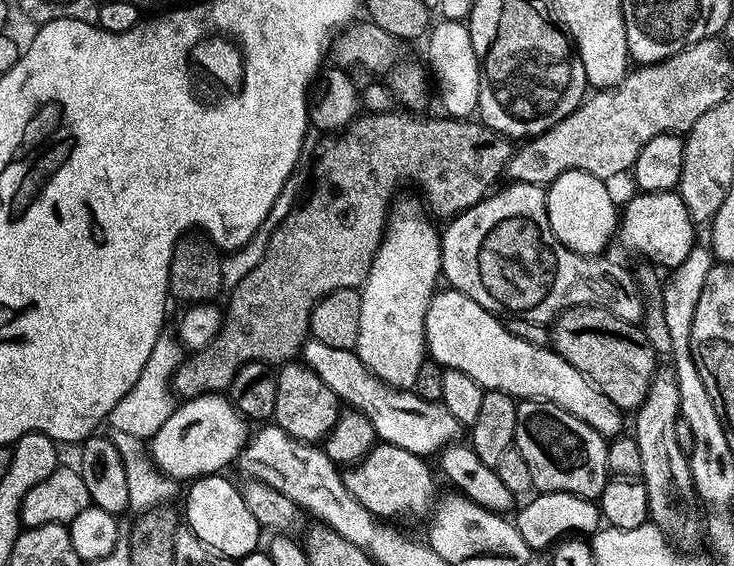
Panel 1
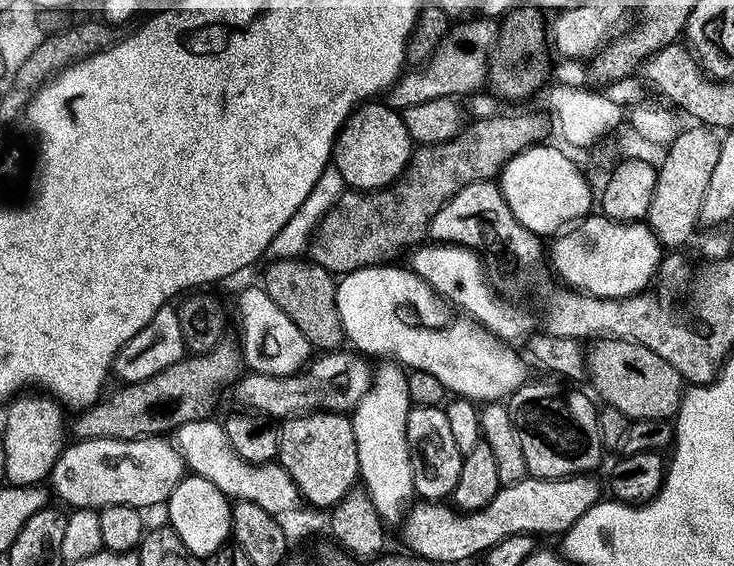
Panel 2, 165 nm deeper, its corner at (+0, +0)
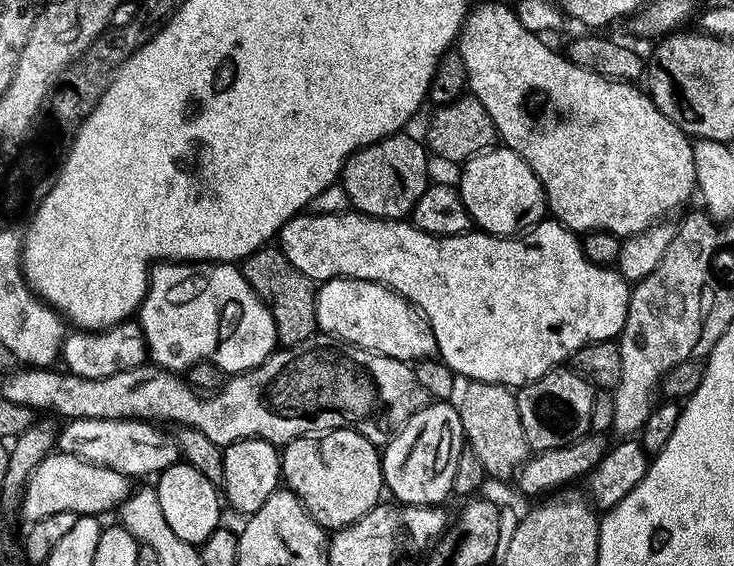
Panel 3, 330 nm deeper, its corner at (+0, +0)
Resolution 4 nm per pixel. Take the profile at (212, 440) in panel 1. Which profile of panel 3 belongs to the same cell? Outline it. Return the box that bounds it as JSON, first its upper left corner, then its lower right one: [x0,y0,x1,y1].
[21,450,130,522]

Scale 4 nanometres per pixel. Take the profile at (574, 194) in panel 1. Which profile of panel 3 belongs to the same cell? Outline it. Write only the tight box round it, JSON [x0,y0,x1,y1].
[458,146,546,237]

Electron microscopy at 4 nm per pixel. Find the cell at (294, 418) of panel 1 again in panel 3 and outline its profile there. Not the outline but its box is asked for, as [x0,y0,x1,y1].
[281,428,384,530]

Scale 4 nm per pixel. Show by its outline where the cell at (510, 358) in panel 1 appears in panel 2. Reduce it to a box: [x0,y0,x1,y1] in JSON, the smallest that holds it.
[336,263,529,402]

